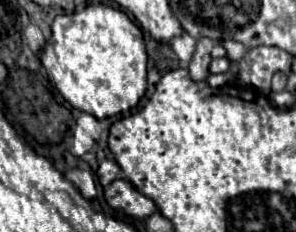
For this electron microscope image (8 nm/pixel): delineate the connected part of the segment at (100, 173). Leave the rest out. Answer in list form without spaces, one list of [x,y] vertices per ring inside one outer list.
[[[105,159],[101,165],[99,165],[99,169],[97,169],[97,177],[99,177],[99,183],[103,185],[103,187],[107,187],[111,181],[115,181],[117,177],[121,175],[121,169],[119,169],[119,165],[113,161],[113,159]]]

